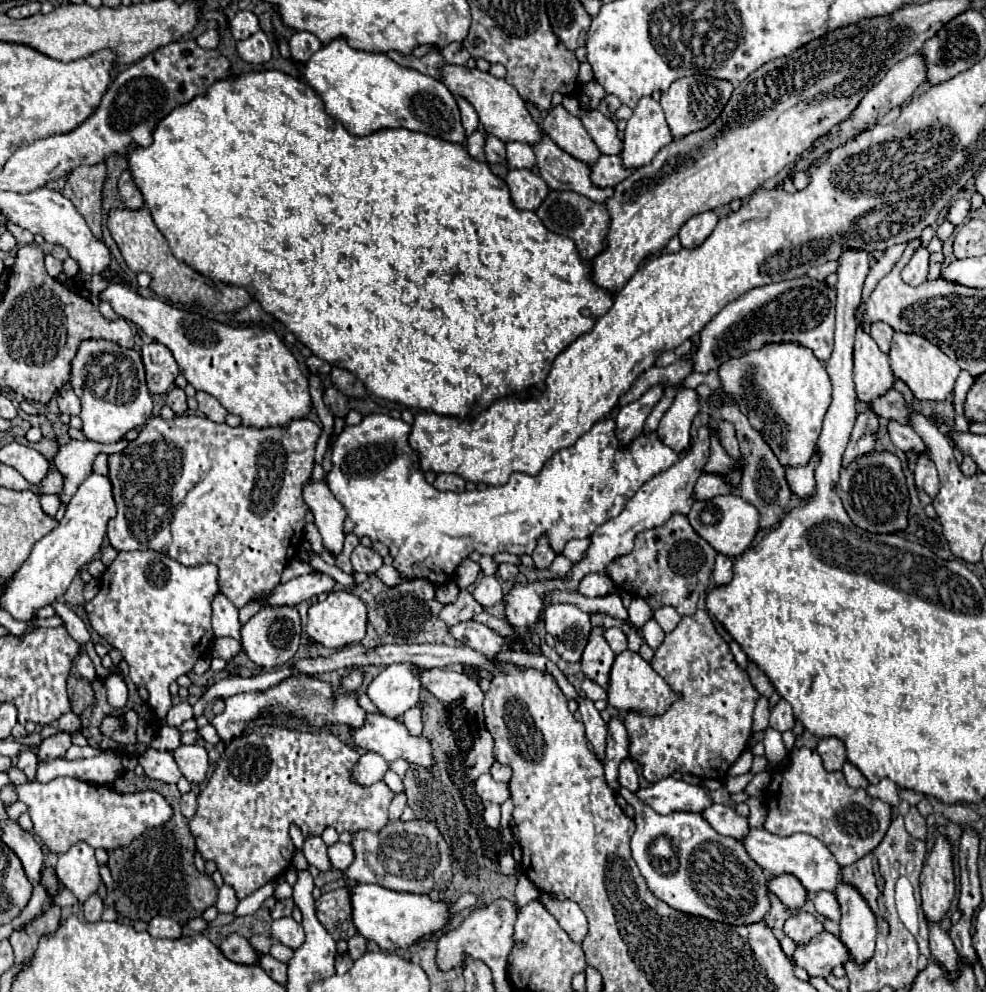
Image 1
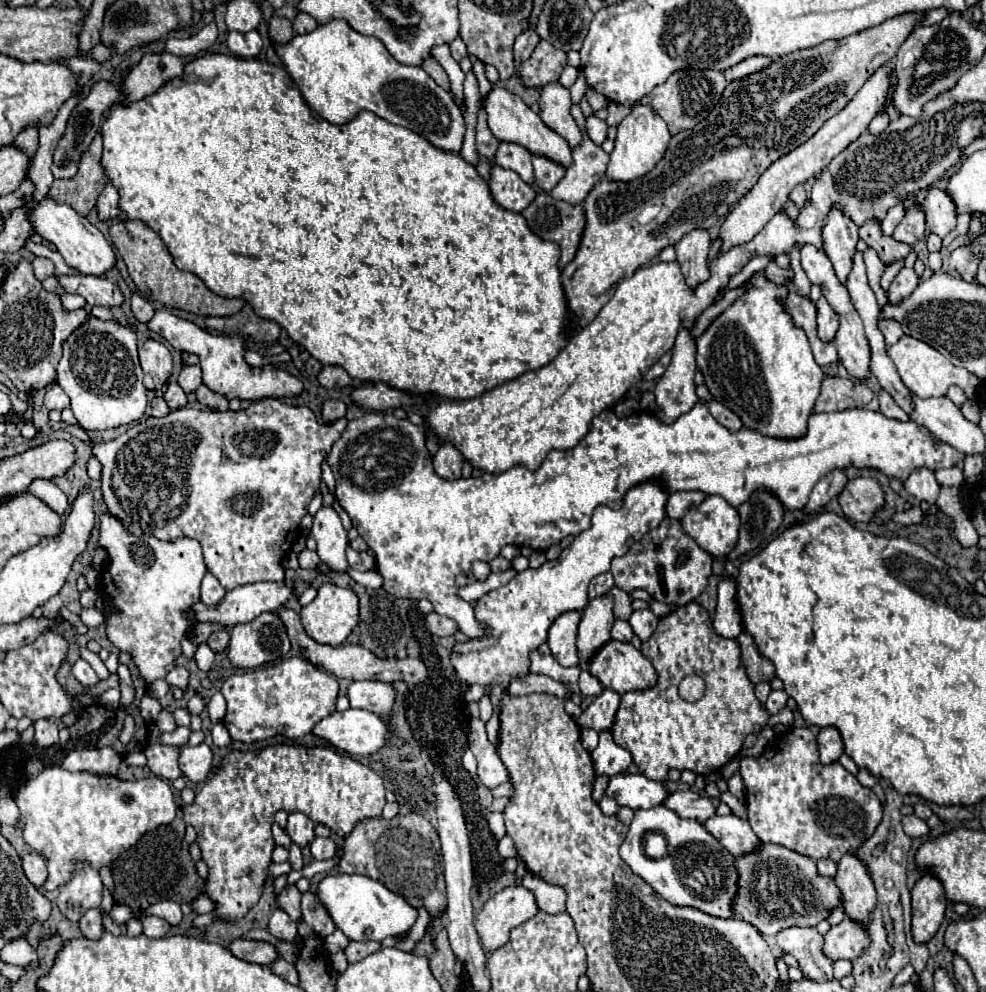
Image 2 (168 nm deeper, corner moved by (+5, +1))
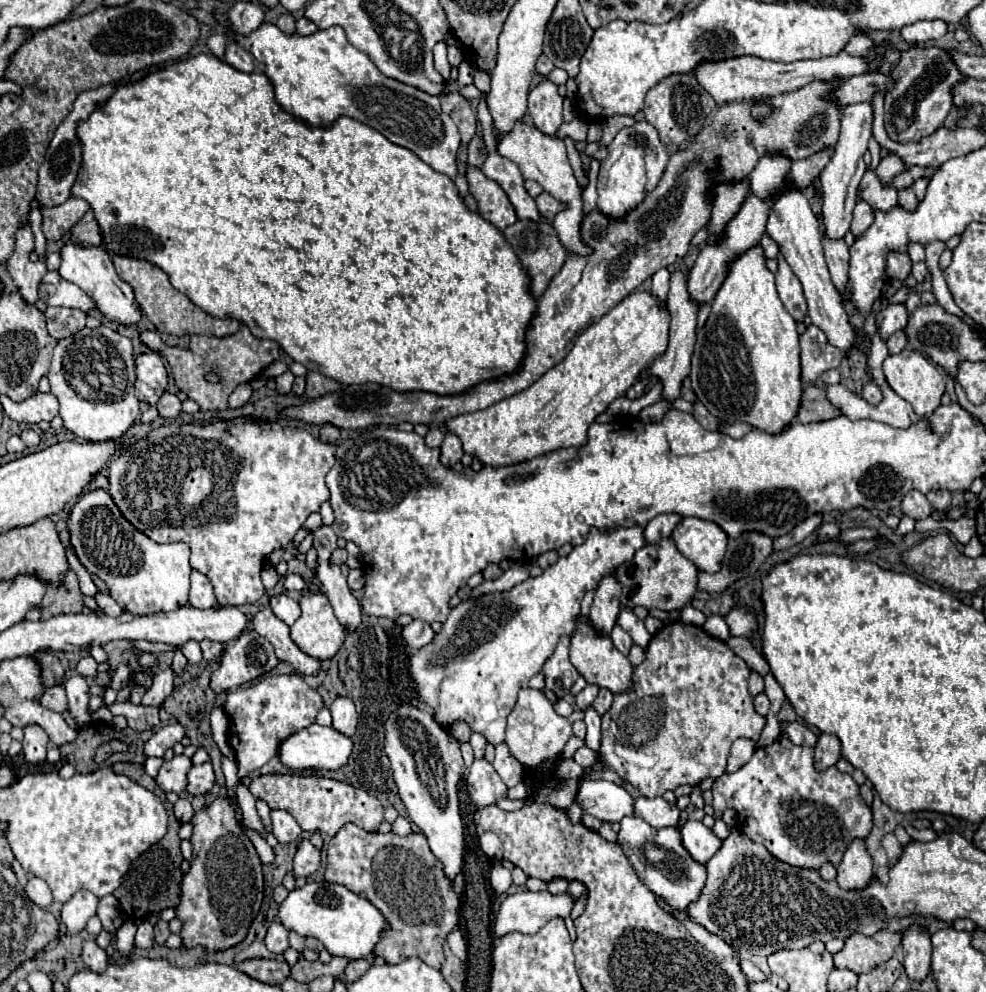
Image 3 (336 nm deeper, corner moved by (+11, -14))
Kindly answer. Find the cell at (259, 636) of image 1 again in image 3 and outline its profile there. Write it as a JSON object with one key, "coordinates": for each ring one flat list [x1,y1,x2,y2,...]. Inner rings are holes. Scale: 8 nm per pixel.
{"coordinates":[[247,630,243,636,239,636,239,640,227,644,221,664,213,672,209,686,215,694,229,692,267,674,277,664,279,660,269,640,253,630]]}

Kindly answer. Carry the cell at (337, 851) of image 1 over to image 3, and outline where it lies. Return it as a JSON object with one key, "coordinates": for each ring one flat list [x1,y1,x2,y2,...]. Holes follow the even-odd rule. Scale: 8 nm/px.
{"coordinates":[[301,840,297,846,297,852,293,856,293,874,295,878,299,876,311,876,321,864,321,856,319,850,309,842,309,840]]}

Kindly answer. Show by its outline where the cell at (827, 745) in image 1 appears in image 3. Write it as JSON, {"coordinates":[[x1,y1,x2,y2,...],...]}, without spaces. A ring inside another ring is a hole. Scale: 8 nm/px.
{"coordinates":[[821,734,815,744,815,768,827,770,841,758,841,742,833,734]]}

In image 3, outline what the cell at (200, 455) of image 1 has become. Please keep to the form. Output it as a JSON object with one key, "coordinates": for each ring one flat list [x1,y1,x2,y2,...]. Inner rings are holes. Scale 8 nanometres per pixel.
{"coordinates":[[235,418,227,424,219,422,219,424,211,424,211,426,201,426,197,422,193,422,193,424,171,422,171,424,165,424,157,430,151,430,145,438,131,444,125,452,121,452,117,458,113,458,109,462,109,494,117,502,123,516,137,530,147,534,151,540,161,542,161,544,163,542,179,542,179,540,187,542,191,546,191,566,197,568,199,572,203,572,211,580,211,584,215,586,215,598,219,604,231,604,231,606,239,606,245,602,255,604,265,594,265,588,261,582,261,568,265,564,265,558,275,548,289,544,293,540,293,536,297,534,297,530,307,520,307,516,313,512,319,512,319,506,325,500,329,500,329,488,325,484,325,476,335,464,335,448,337,448,337,444,325,444,325,442,313,438,303,428,287,428,287,426,281,426,279,422,259,424,259,422,243,422,239,418]]}

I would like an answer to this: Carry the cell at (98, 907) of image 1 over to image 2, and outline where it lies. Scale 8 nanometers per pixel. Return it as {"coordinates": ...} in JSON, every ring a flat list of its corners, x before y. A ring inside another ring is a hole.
{"coordinates":[[87,909,81,919,79,919,79,927,81,933,89,939,99,939,103,933,103,925,101,925,101,911,99,909]]}

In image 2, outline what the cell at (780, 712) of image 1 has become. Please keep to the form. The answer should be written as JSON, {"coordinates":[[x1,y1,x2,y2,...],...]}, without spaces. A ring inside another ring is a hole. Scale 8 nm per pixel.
{"coordinates":[[771,691,767,703,765,703,765,709,769,715,777,715,785,705,787,705,787,693,785,691]]}

